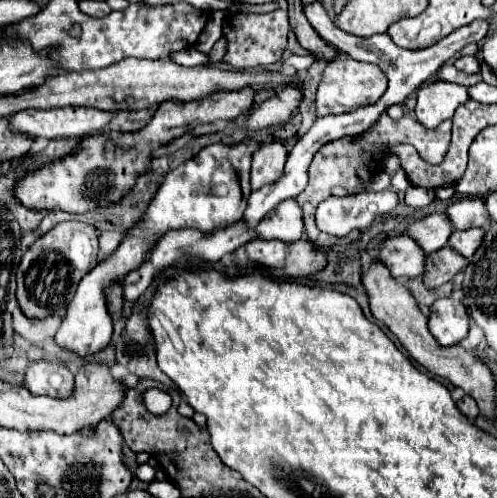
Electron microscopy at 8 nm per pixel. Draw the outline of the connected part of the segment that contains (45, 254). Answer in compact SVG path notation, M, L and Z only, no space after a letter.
M68 221L56 225L52 231L48 231L44 237L40 237L22 257L18 265L18 289L16 299L26 317L48 317L58 315L64 317L66 305L76 293L78 281L90 273L96 265L98 255L98 235L92 225Z

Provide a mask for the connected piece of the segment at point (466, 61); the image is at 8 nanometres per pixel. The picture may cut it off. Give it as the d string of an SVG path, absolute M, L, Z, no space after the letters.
M464 55L456 59L456 69L464 71L464 73L480 73L480 61L474 55Z

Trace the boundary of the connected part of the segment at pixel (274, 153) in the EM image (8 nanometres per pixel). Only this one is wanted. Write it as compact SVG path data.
M268 141L262 143L256 153L252 155L252 171L250 171L250 183L252 189L260 189L262 185L274 183L278 177L282 177L284 163L286 163L286 147L280 141Z

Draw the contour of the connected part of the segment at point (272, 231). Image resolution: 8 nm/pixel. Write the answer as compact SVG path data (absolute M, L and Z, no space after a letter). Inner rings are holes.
M286 199L276 205L256 227L258 237L262 239L278 239L278 241L298 241L304 231L302 209L296 199Z

